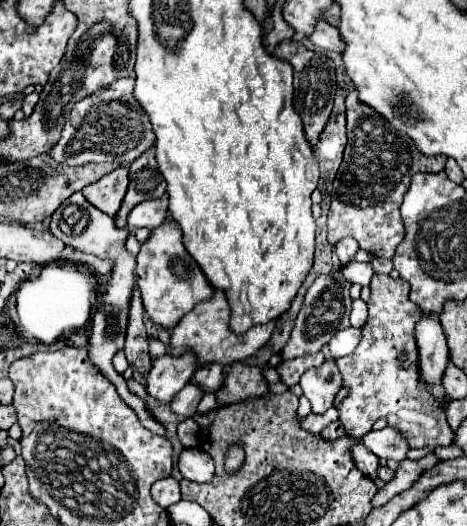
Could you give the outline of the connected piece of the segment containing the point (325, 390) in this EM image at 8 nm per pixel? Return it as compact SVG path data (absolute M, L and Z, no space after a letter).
M326 360L324 366L306 370L300 378L300 386L312 404L312 414L324 414L334 404L334 398L342 388L342 376L334 360Z

